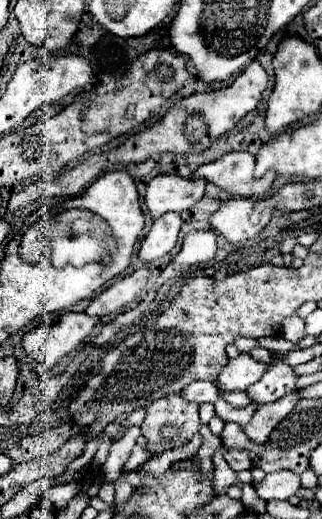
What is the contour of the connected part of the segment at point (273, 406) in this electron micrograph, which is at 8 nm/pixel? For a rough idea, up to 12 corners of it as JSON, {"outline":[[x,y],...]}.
{"outline":[[297,391],[259,407],[241,427],[251,443],[265,443],[269,433],[297,403]]}

